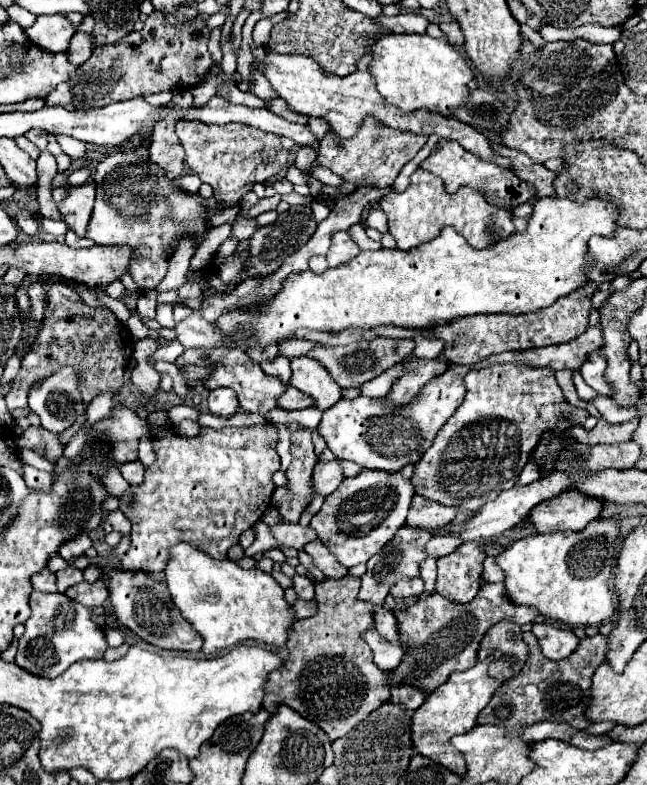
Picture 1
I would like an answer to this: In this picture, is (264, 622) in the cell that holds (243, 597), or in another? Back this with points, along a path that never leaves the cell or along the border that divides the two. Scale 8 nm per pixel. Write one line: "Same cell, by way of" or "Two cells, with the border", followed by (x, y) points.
Same cell, by way of (258, 610)

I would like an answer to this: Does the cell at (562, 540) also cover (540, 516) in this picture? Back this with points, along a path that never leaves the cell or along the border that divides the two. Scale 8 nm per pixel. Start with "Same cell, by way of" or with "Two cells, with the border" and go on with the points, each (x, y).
Two cells, with the border (537, 533), (554, 533), (555, 531), (579, 532), (583, 531), (583, 529), (586, 529), (589, 523), (595, 522), (597, 519), (602, 518)

